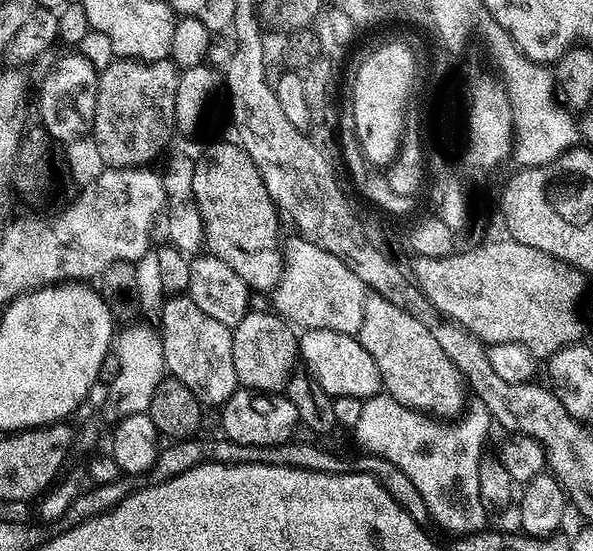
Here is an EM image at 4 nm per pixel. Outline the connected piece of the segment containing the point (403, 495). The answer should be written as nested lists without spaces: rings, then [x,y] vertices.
[[[193,438],[191,440],[173,440],[165,443],[160,449],[158,458],[154,466],[146,473],[148,484],[161,484],[170,478],[178,478],[178,474],[186,474],[186,470],[194,470],[201,467],[205,462],[212,466],[286,466],[287,468],[301,468],[310,470],[317,476],[339,476],[341,474],[359,474],[369,476],[406,514],[410,517],[417,529],[428,530],[433,527],[434,521],[430,514],[430,506],[426,506],[426,501],[422,499],[422,493],[418,491],[418,486],[410,482],[410,478],[394,462],[386,462],[386,458],[373,456],[371,454],[359,454],[353,460],[347,460],[344,456],[339,456],[336,452],[331,452],[328,448],[323,448],[323,443],[303,445],[294,439],[286,441],[284,444],[274,446],[246,446],[227,438],[220,440],[204,440]]]

